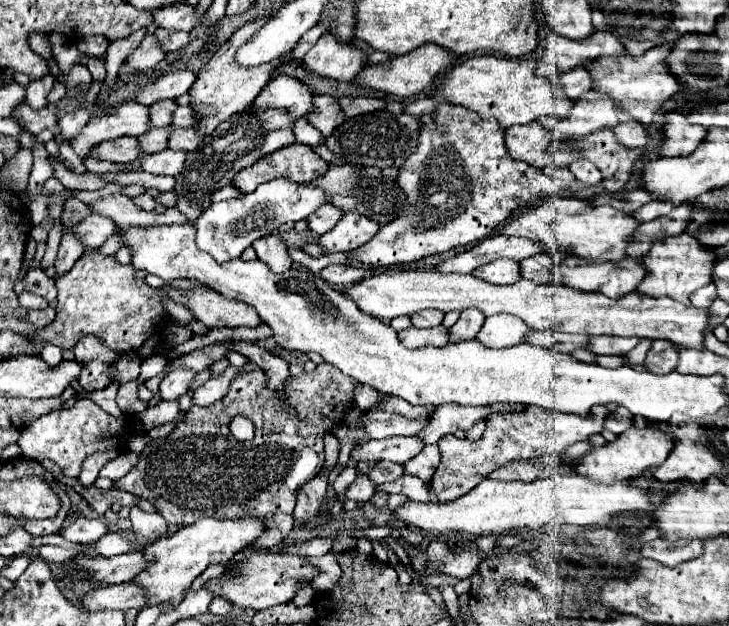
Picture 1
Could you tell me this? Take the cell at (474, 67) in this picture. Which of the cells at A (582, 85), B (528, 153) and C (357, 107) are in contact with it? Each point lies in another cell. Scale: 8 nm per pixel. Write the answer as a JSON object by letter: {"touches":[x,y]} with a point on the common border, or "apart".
{"A":{"touches":[565,92]},"B":{"touches":[521,124]},"C":"apart"}

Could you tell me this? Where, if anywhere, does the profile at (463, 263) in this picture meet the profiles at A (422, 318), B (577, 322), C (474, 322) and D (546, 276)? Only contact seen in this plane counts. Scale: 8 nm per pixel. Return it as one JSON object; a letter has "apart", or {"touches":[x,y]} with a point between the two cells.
{"A":"apart","B":{"touches":[452,272]},"C":"apart","D":{"touches":[531,256]}}

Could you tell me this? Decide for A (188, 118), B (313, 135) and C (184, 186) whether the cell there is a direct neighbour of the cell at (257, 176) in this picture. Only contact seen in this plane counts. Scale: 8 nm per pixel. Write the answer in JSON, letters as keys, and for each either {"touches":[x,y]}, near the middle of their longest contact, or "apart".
{"A":"apart","B":{"touches":[304,144]},"C":{"touches":[261,158]}}

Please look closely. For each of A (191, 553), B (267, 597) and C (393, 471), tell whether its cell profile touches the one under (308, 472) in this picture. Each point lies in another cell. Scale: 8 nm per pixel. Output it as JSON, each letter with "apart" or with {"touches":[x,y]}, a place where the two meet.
{"A":{"touches":[234,518]},"B":{"touches":[265,550]},"C":"apart"}

